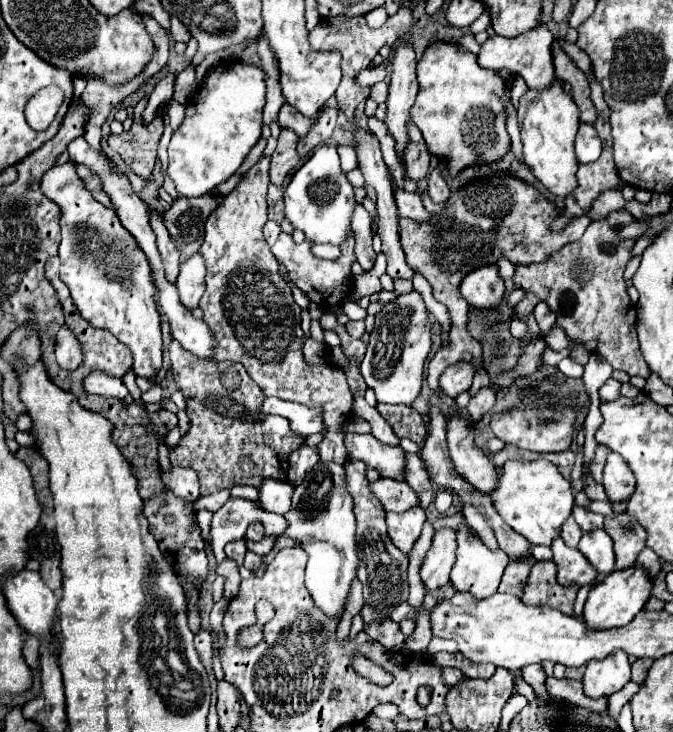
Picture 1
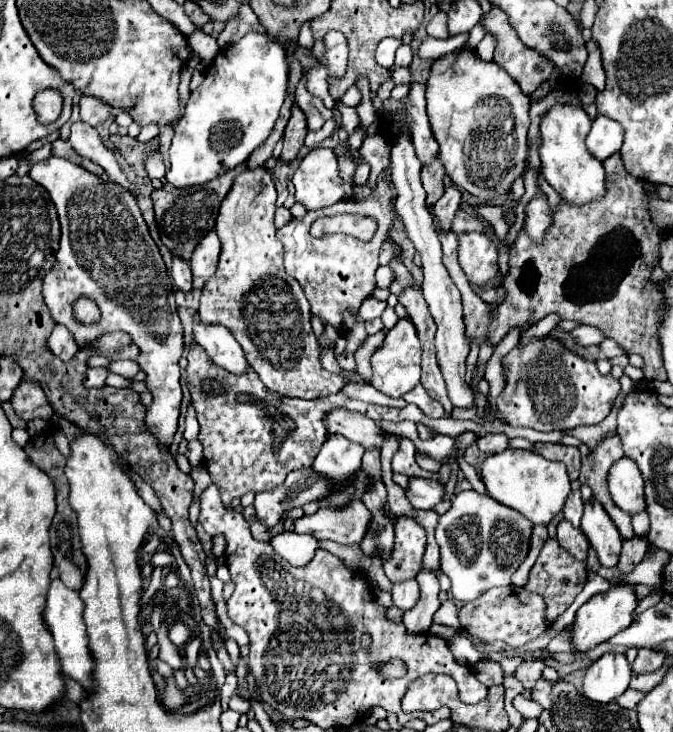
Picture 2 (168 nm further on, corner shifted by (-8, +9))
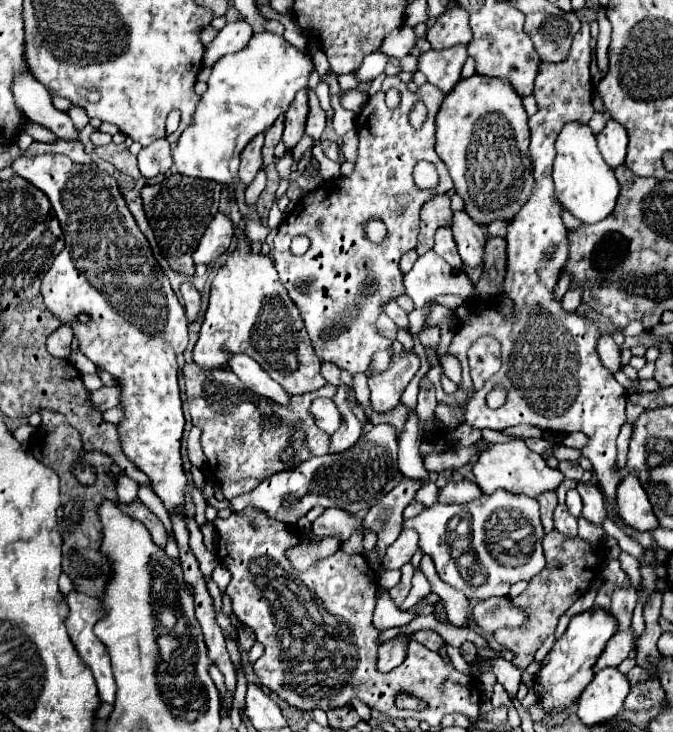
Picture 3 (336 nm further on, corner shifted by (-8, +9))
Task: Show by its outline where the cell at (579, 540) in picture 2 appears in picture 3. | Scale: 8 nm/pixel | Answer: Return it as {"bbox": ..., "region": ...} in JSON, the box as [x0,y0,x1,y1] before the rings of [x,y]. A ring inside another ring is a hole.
{"bbox":[555,505,577,537],"region":[[[565,505],[555,507],[555,529],[567,537],[577,537],[577,517],[569,515]]]}

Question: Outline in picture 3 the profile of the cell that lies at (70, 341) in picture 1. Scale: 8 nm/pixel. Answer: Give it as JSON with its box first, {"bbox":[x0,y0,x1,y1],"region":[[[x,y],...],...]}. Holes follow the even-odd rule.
{"bbox":[47,325,73,357],"region":[[[61,325],[55,333],[49,335],[47,339],[47,349],[53,357],[69,357],[71,353],[71,343],[73,343],[73,331],[69,325]]]}

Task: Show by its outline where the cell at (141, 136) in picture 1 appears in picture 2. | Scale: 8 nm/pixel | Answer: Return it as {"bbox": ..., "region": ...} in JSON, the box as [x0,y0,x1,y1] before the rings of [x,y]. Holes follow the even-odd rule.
{"bbox":[111,135,153,177],"region":[[[111,135],[111,143],[123,153],[125,161],[131,165],[131,169],[145,177],[145,161],[149,159],[149,155],[153,153],[153,145],[151,143],[141,143],[135,137],[129,139],[129,135]]]}

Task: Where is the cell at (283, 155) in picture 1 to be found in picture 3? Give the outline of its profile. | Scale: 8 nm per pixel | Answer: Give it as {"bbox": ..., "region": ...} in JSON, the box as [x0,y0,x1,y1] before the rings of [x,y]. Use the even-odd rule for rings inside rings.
{"bbox":[283,89,309,149],"region":[[[301,89],[293,103],[289,105],[289,109],[285,111],[285,131],[283,131],[283,143],[287,149],[295,147],[299,143],[299,139],[305,135],[305,121],[307,121],[307,113],[309,113],[309,105],[307,105],[309,97],[307,97],[307,89]]]}

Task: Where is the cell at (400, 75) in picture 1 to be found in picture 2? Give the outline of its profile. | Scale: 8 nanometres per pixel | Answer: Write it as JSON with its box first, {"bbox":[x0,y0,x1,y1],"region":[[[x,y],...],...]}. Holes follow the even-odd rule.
{"bbox":[391,131,475,409],"region":[[[401,131],[401,139],[397,139],[397,143],[393,143],[393,147],[391,147],[391,177],[393,177],[393,183],[399,193],[395,209],[405,223],[405,231],[407,231],[409,239],[413,241],[417,253],[421,255],[421,267],[425,273],[425,281],[423,281],[421,289],[423,289],[425,301],[429,305],[429,311],[437,323],[437,335],[435,335],[437,363],[443,373],[445,385],[449,391],[449,399],[455,407],[469,409],[475,405],[475,399],[473,399],[473,389],[467,385],[467,379],[465,379],[465,359],[469,355],[469,343],[465,339],[461,293],[455,287],[455,283],[451,281],[447,267],[443,265],[441,243],[439,243],[437,231],[433,227],[431,215],[425,207],[425,189],[421,185],[419,171],[421,171],[421,163],[417,163],[417,151],[413,151],[413,143],[409,143],[409,131]]]}

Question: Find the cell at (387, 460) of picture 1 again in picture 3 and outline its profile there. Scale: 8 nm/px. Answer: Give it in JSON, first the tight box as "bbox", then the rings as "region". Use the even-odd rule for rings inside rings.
{"bbox":[309,397,341,435],"region":[[[323,397],[315,399],[309,407],[309,413],[313,415],[317,427],[329,435],[333,435],[337,431],[337,427],[341,425],[341,413],[337,411],[337,407],[331,399],[323,399]]]}

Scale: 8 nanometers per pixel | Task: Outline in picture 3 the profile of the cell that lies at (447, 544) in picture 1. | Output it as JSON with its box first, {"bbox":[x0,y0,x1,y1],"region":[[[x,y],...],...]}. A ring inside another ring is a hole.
{"bbox":[377,633,409,673],"region":[[[399,633],[395,639],[383,643],[377,651],[377,671],[385,673],[385,671],[393,671],[395,667],[399,667],[405,659],[407,643],[409,643],[409,637],[403,633]]]}

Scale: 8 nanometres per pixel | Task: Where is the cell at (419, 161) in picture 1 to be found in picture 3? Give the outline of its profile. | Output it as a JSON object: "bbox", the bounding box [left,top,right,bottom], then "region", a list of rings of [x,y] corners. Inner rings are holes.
{"bbox":[417,195,453,255],"region":[[[435,195],[421,209],[421,233],[417,243],[417,253],[423,255],[433,249],[433,235],[439,227],[447,227],[453,211],[449,207],[449,195]]]}

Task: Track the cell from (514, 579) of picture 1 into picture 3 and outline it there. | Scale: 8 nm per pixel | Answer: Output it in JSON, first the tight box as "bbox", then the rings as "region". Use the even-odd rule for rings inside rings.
{"bbox":[537,491,557,533],"region":[[[545,491],[545,495],[539,495],[537,501],[541,505],[543,529],[549,533],[553,529],[553,509],[557,507],[557,493],[555,491]]]}

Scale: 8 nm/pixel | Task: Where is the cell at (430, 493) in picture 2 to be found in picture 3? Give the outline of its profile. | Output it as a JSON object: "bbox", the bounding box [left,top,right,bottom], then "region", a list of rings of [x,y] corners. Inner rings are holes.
{"bbox":[439,479,483,503],"region":[[[463,479],[463,481],[457,481],[457,483],[455,481],[447,483],[439,493],[439,501],[441,503],[469,503],[473,499],[479,499],[481,495],[483,493],[477,487],[477,483]]]}

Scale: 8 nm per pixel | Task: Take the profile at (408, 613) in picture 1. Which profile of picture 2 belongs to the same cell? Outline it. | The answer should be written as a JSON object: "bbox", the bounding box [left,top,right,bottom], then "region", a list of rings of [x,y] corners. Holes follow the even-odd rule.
{"bbox":[383,515,425,583],"region":[[[411,515],[395,519],[395,551],[393,557],[383,565],[385,575],[391,583],[403,583],[415,579],[423,565],[425,553],[425,529]]]}

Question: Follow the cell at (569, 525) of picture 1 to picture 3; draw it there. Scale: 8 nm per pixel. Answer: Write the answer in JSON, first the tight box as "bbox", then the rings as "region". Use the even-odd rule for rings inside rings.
{"bbox":[567,489,583,517],"region":[[[569,489],[567,491],[567,509],[575,515],[575,517],[579,517],[581,515],[581,507],[583,507],[583,503],[581,503],[581,497],[579,497],[579,493],[577,493],[577,489]]]}

